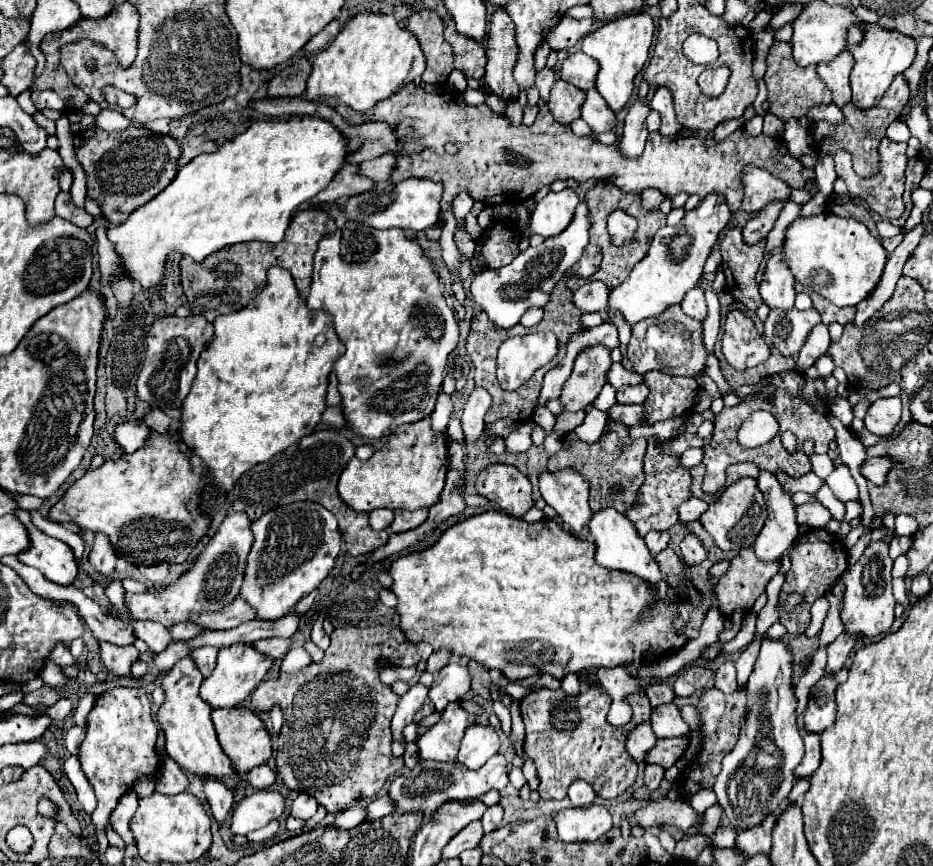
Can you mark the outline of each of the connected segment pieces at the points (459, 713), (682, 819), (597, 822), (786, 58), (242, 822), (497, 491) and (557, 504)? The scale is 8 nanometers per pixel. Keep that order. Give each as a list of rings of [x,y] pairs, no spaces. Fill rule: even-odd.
[[[451,702],[445,708],[441,720],[423,736],[419,736],[417,740],[419,756],[423,760],[455,762],[463,732],[471,724],[475,724],[475,716],[463,710],[459,702]]]
[[[649,800],[645,808],[639,808],[633,818],[641,828],[653,828],[653,826],[675,826],[679,830],[687,830],[693,824],[701,824],[701,816],[683,800]]]
[[[603,806],[569,808],[555,816],[557,834],[565,842],[595,842],[607,830],[611,830],[611,816]]]
[[[777,42],[771,46],[769,56],[767,56],[767,74],[765,74],[765,84],[767,84],[767,102],[769,102],[769,112],[781,118],[783,122],[791,118],[801,118],[807,116],[807,112],[815,106],[821,104],[831,104],[831,92],[829,88],[819,80],[815,66],[801,68],[795,64],[793,54],[791,54],[791,44],[789,42]]]
[[[261,790],[245,796],[233,810],[231,832],[245,836],[257,828],[263,828],[267,822],[279,818],[283,808],[283,796],[277,790]]]
[[[497,462],[483,468],[475,480],[475,490],[479,496],[517,518],[533,506],[529,478],[511,464]]]
[[[573,470],[545,472],[539,476],[539,490],[543,500],[555,508],[563,518],[569,534],[577,536],[591,520],[589,482]]]

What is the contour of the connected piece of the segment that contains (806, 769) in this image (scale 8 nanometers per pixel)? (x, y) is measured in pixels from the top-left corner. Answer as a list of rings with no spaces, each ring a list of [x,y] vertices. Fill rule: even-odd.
[[[807,734],[807,752],[799,766],[795,768],[797,778],[809,778],[821,762],[821,748],[819,748],[819,734]]]

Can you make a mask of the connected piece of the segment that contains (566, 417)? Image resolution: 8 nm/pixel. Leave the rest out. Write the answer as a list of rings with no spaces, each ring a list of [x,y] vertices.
[[[579,410],[576,413],[562,412],[558,416],[558,434],[563,436],[574,430],[577,426],[583,423],[585,411]]]

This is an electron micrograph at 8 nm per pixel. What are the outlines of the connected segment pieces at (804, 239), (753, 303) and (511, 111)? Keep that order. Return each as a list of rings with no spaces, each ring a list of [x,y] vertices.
[[[827,212],[807,218],[801,216],[791,222],[781,248],[783,260],[793,270],[795,280],[835,306],[857,306],[875,288],[887,262],[881,242],[869,234],[865,224]]]
[[[731,228],[721,240],[721,268],[725,272],[727,292],[749,312],[755,312],[763,300],[757,290],[757,270],[763,260],[765,240],[749,246],[741,236],[741,228]]]
[[[518,101],[507,106],[505,116],[514,126],[522,124],[523,110],[521,109]]]

